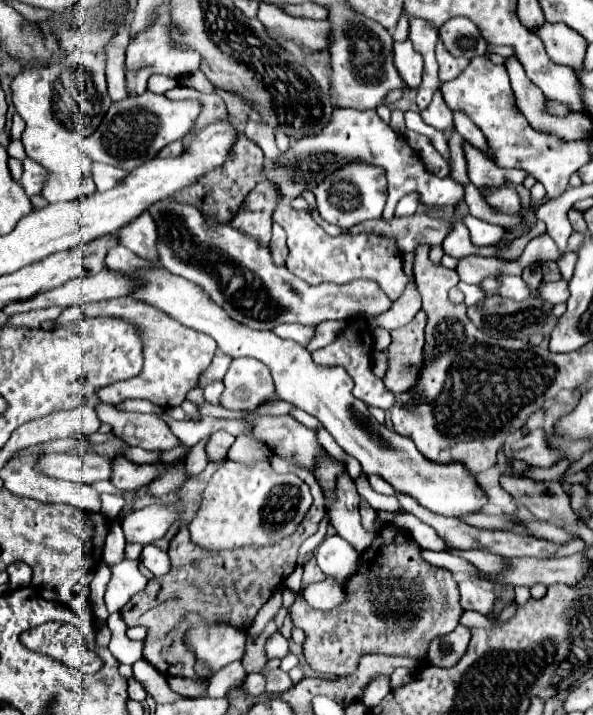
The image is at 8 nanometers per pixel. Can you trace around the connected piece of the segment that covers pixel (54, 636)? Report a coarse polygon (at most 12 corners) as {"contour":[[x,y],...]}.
{"contour":[[70,624],[20,634],[34,650],[96,674],[104,662]]}

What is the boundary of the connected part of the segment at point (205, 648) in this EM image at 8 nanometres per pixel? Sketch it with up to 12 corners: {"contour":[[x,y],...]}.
{"contour":[[190,614],[186,644],[212,672],[242,660],[246,632]]}

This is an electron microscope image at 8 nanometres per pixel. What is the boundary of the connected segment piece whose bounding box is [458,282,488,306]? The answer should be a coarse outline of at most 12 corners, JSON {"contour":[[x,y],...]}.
{"contour":[[458,282],[466,296],[466,306],[472,306],[484,298],[484,290]]}

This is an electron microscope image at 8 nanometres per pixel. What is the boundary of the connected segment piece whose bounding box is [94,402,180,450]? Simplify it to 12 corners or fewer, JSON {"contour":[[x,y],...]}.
{"contour":[[106,402],[98,420],[128,446],[170,450],[180,440],[156,414],[124,412]]}

